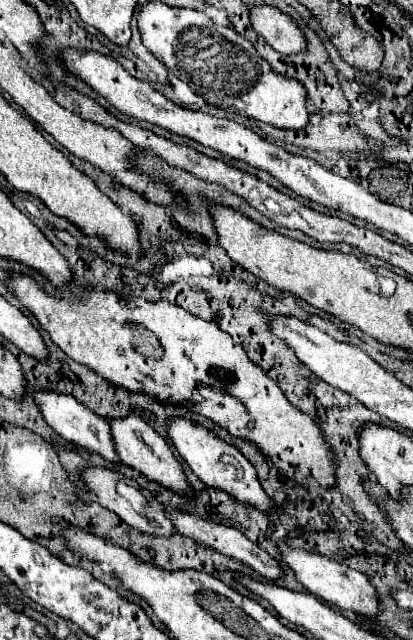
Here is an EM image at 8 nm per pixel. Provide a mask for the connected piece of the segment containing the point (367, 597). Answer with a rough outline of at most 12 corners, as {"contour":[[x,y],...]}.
{"contour":[[278,543],[280,563],[312,595],[376,615],[366,575]]}

